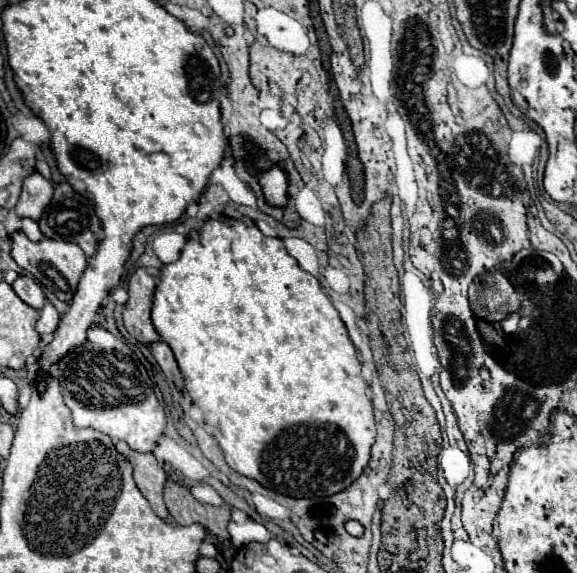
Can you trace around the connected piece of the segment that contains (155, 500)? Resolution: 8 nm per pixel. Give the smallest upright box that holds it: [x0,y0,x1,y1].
[115,441,169,519]

